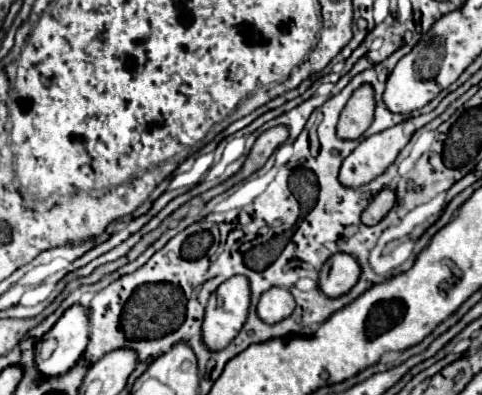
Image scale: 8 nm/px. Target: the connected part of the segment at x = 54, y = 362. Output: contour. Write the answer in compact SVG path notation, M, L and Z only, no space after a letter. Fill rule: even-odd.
M71 305L61 319L35 343L35 363L43 377L57 377L67 373L83 355L89 341L89 313L83 305Z

